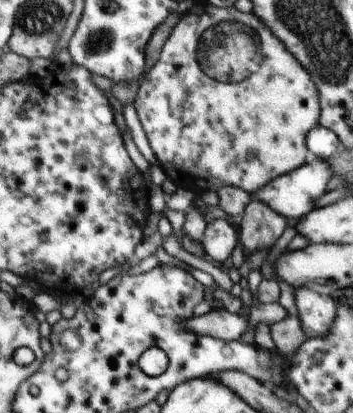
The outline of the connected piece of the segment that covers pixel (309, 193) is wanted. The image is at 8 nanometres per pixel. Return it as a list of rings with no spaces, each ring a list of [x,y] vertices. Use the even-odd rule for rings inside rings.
[[[326,160],[313,161],[311,164],[301,165],[298,169],[281,175],[261,187],[256,193],[256,199],[293,224],[314,209],[314,202],[326,193],[326,185],[332,177],[332,170]]]

